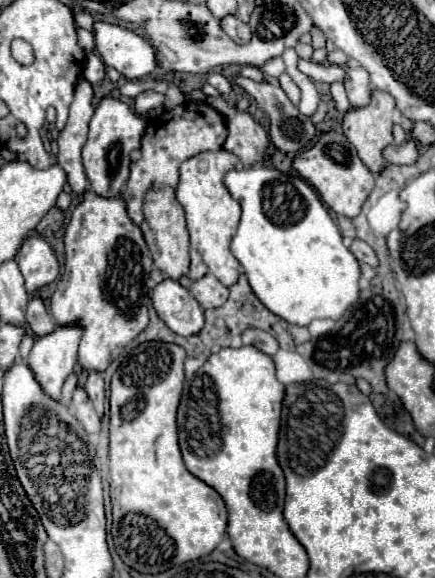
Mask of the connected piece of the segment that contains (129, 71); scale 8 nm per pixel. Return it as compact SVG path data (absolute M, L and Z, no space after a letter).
M107 21L93 23L95 49L107 67L115 67L127 79L143 79L157 69L153 47L137 33Z

